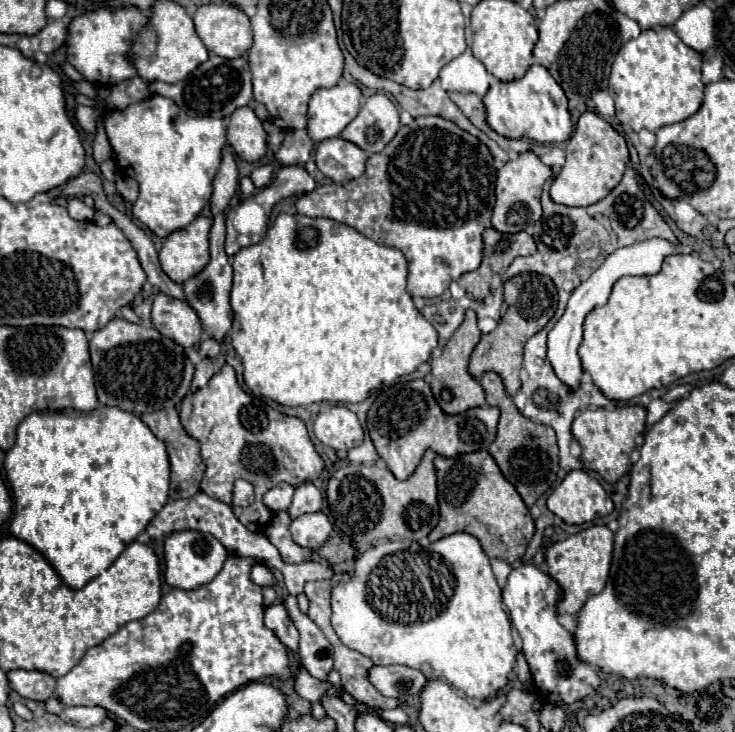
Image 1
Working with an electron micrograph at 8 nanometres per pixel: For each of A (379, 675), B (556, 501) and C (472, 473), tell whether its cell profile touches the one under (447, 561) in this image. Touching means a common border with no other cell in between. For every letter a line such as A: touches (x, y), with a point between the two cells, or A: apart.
A: touches (403, 665)
B: apart
C: touches (467, 533)

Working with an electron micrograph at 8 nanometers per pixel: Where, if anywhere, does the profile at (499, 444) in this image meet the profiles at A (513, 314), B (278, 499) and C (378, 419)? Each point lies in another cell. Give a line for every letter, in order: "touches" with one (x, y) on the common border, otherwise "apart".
A: touches (501, 381)
B: apart
C: touches (497, 424)

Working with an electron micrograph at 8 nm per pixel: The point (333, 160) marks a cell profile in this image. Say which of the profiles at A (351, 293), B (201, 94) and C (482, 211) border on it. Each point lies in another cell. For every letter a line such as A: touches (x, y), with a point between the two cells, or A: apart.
A: apart
B: apart
C: touches (351, 179)

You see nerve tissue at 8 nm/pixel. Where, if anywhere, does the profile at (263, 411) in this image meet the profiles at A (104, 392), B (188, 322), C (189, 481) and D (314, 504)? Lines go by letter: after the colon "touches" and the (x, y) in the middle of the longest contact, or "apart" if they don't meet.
A: touches (183, 398)
B: apart
C: touches (199, 447)
D: touches (304, 483)

